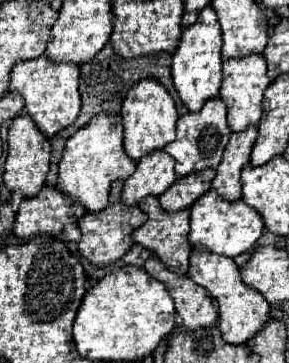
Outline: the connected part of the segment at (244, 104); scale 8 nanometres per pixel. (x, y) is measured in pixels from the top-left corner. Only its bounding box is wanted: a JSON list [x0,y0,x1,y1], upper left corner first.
[219,55,271,133]

